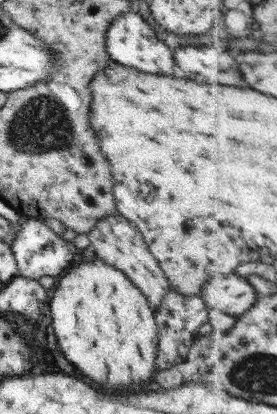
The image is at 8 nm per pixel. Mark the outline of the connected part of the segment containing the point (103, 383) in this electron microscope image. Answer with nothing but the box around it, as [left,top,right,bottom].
[48,257,158,391]

